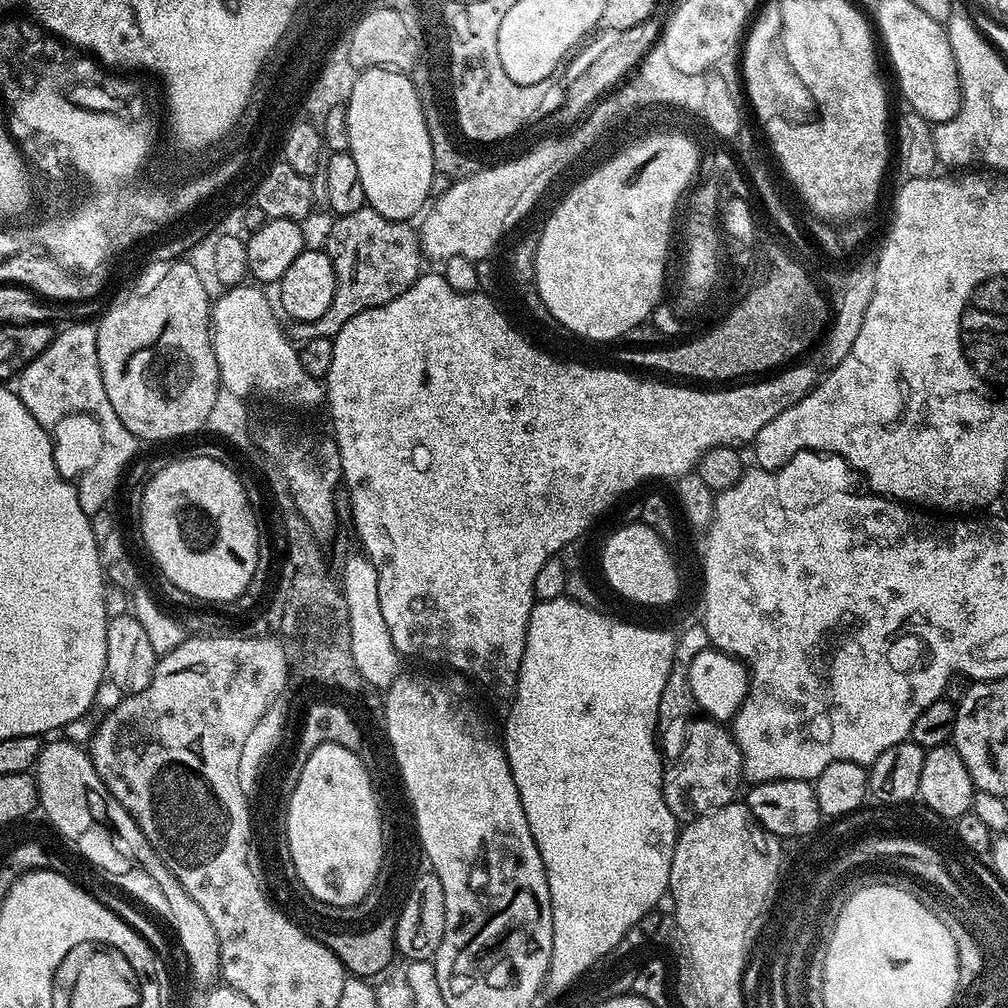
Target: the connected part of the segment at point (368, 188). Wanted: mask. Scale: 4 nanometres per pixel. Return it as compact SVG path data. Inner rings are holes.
M385 68L363 69L352 81L352 93L347 100L346 111L350 134L348 151L358 165L367 207L391 220L411 221L411 216L416 211L419 213L429 203L433 195L432 175L438 171L426 122L423 121L422 106L419 105L418 94L415 92L415 86L411 84L411 78Z

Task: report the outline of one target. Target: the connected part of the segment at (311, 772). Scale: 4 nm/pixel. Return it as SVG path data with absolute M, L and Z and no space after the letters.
M322 744L306 759L297 785L290 794L287 808L288 841L290 858L294 858L294 870L298 870L302 886L306 886L306 890L310 890L318 902L337 910L363 903L366 894L373 891L374 877L384 861L382 850L378 847L377 815L372 813L373 806L370 804L372 790L370 778L358 754L346 750L346 746Z

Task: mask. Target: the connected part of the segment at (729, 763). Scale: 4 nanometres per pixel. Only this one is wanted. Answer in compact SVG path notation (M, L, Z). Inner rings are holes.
M709 718L692 723L676 761L664 769L664 784L660 787L677 822L696 820L707 812L718 810L737 799L736 791L744 780L744 759L736 737L721 723Z

